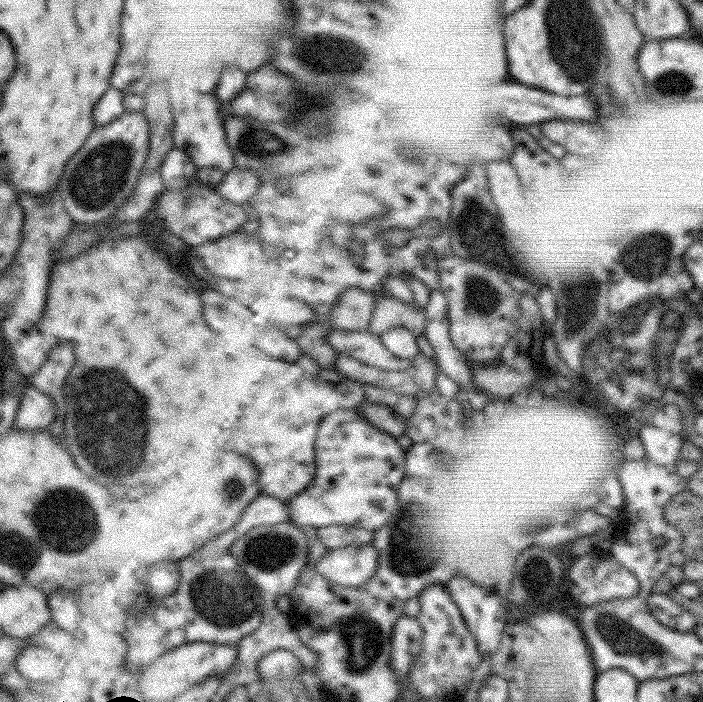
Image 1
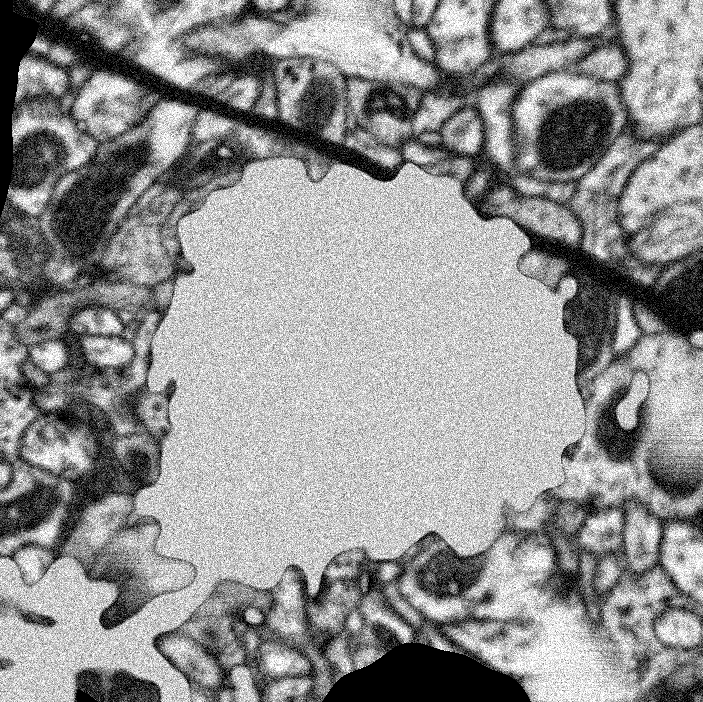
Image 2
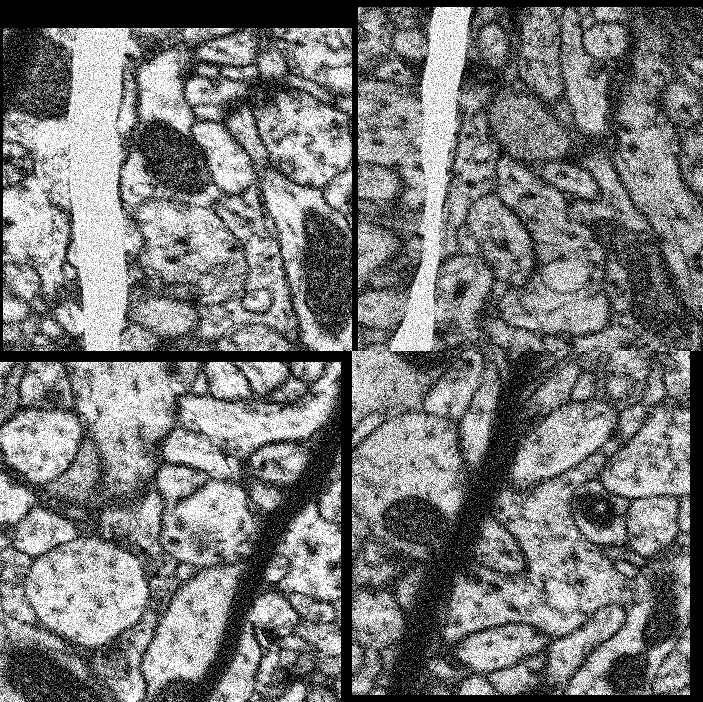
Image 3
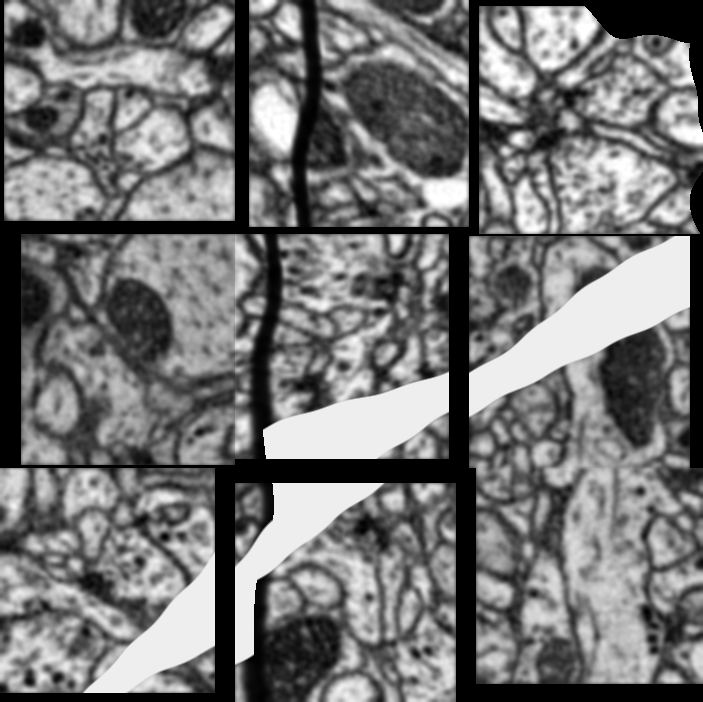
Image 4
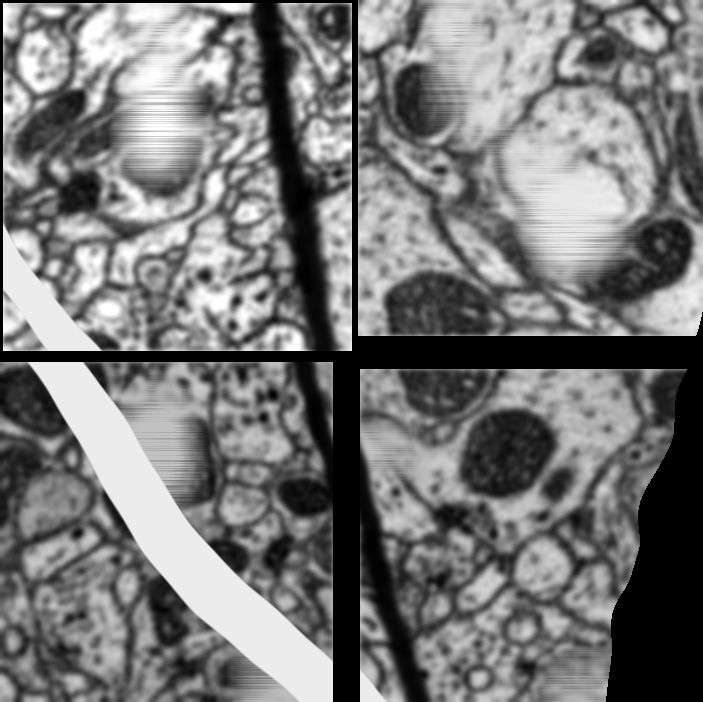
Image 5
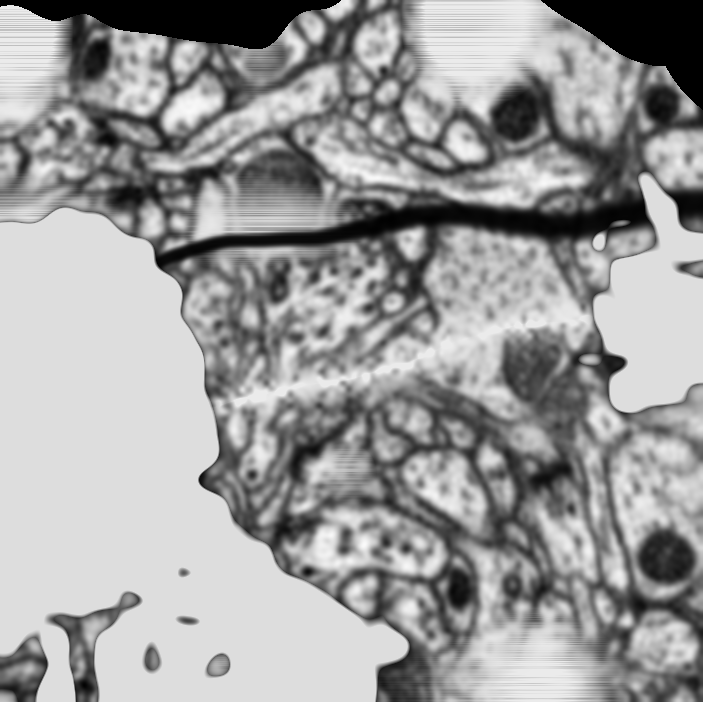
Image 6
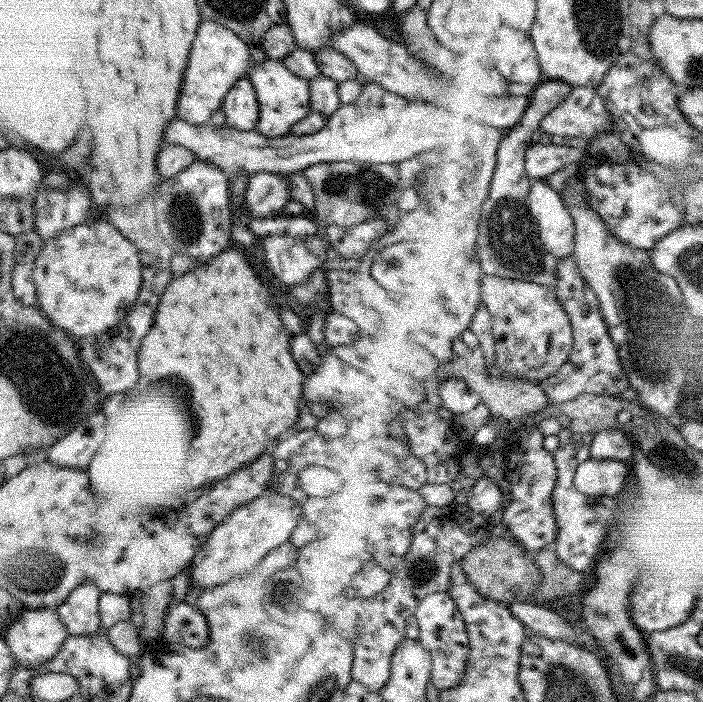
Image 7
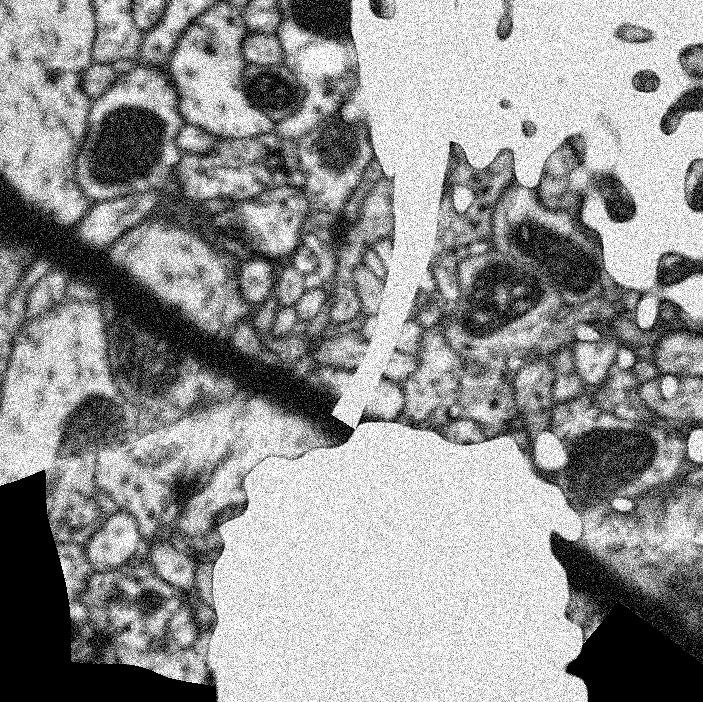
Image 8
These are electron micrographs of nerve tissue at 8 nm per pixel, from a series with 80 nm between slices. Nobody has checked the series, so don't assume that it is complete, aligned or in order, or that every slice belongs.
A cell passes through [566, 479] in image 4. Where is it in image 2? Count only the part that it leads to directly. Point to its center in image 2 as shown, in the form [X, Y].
[112, 351]

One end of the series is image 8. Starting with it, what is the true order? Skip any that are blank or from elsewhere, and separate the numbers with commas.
8, 5, 1, 2, 7, 3, 6, 4

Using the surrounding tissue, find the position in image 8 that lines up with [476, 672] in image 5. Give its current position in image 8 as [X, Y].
[161, 639]

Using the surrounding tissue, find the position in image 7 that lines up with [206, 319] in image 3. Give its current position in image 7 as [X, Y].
[539, 393]

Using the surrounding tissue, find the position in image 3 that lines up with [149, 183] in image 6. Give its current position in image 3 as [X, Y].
[229, 71]

